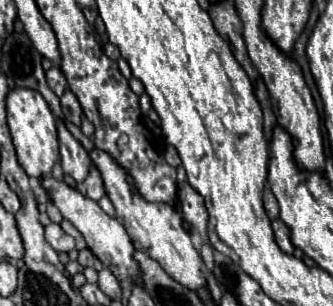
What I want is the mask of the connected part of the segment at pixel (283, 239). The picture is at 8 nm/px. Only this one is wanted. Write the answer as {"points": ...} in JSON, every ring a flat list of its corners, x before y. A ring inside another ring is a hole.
{"points":[[275,219,275,221,273,221,273,231,275,231,275,241,277,241,277,245,279,245,287,255,291,255,295,247,293,247,291,237,289,237,289,227,287,227,281,219]]}

